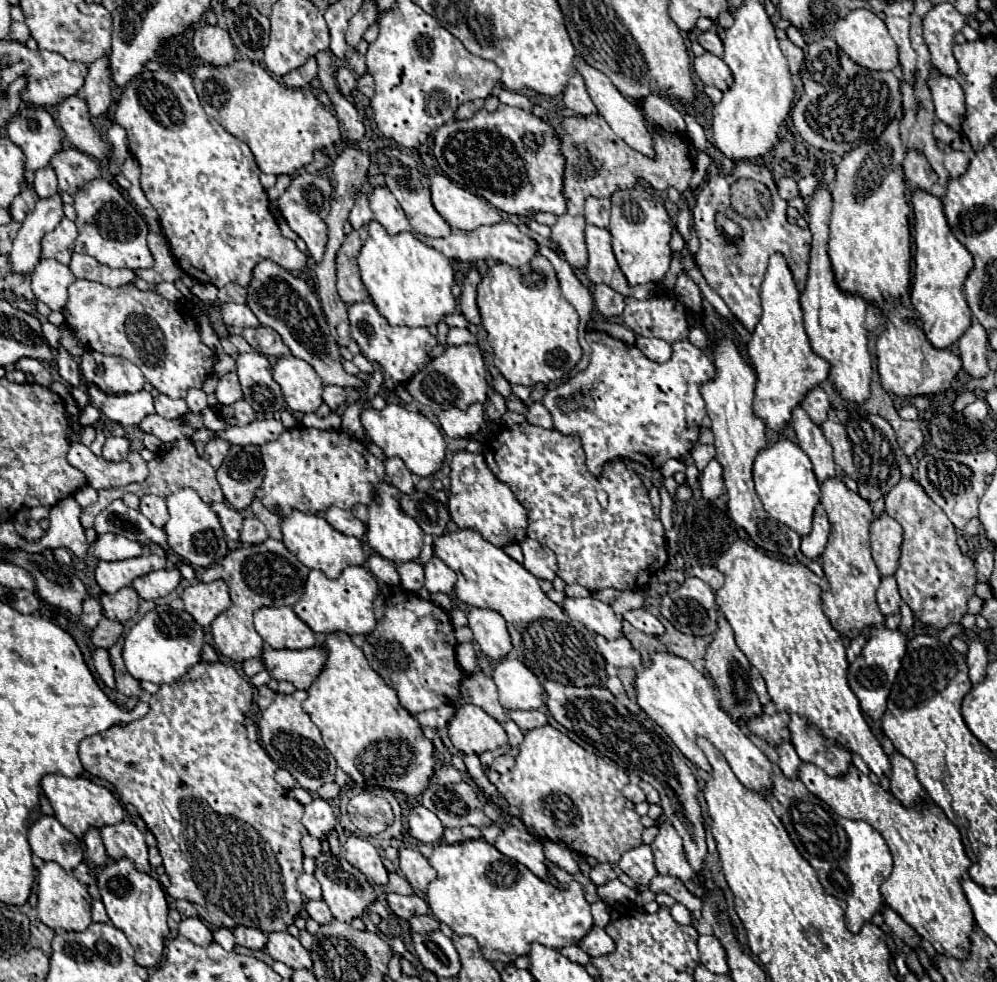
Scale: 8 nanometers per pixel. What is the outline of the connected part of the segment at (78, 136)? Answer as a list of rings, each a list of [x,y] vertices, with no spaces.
[[[67,96],[57,104],[57,122],[63,128],[67,140],[81,152],[103,160],[111,156],[111,146],[101,140],[97,128],[89,122],[89,110],[85,98]]]

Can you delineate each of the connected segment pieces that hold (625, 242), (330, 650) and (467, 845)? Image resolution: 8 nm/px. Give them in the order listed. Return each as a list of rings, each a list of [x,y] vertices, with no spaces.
[[[633,188],[633,190],[617,190],[611,196],[611,226],[609,232],[613,236],[613,252],[617,256],[619,268],[627,276],[629,284],[647,284],[659,282],[669,270],[671,262],[671,218],[661,202],[657,202],[649,192]]]
[[[329,634],[323,646],[327,648],[327,664],[319,678],[311,684],[303,710],[309,712],[311,720],[321,730],[323,742],[335,756],[337,766],[363,788],[387,788],[411,798],[423,794],[435,774],[435,746],[425,738],[417,718],[401,706],[397,692],[369,666],[363,650],[357,648],[347,634]]]
[[[467,840],[459,844],[437,844],[429,856],[437,878],[427,886],[427,904],[433,916],[447,924],[459,936],[473,936],[489,962],[515,962],[515,958],[529,954],[529,944],[539,942],[547,948],[563,948],[577,944],[593,926],[589,904],[579,882],[571,882],[567,890],[557,890],[549,882],[539,880],[523,864],[503,856],[493,844],[485,840]]]

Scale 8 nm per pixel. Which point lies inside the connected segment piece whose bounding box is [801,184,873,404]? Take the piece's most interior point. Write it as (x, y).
(835, 321)

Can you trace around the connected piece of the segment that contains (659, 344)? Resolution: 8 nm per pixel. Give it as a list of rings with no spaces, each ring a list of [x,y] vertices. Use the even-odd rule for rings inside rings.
[[[637,336],[635,346],[653,362],[667,362],[671,358],[671,346],[661,340],[661,338],[645,338],[645,336]]]

